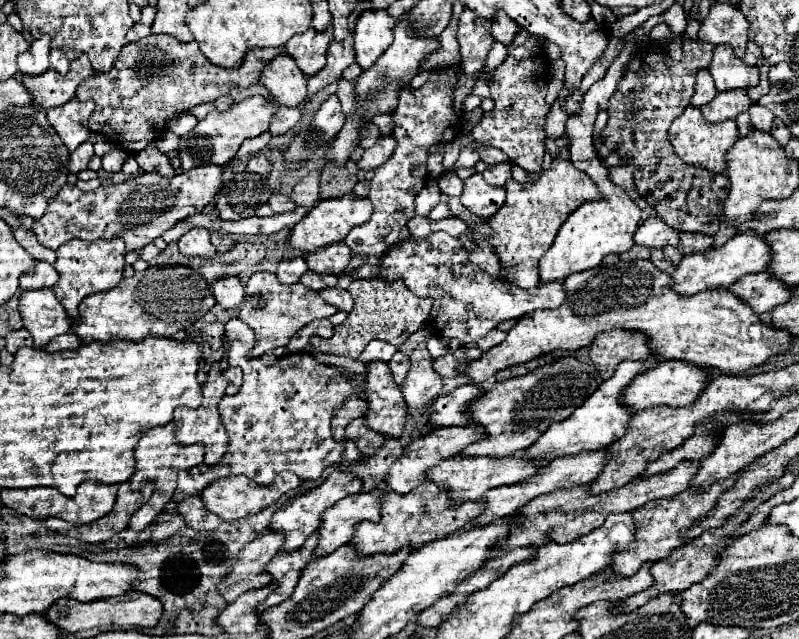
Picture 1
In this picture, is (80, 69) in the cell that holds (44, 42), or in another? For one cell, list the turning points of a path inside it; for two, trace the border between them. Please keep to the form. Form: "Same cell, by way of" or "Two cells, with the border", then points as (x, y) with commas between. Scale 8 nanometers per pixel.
Two cells, with the border (19, 73), (25, 74), (27, 75), (27, 77), (36, 77), (38, 74), (43, 74), (44, 72), (46, 72), (46, 70), (48, 70), (49, 67)

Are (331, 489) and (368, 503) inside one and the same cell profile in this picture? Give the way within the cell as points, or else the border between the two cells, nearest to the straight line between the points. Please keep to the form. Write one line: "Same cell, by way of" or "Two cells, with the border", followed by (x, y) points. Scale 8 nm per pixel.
Two cells, with the border (316, 535), (320, 527), (320, 516), (326, 510), (329, 510), (329, 507), (335, 506), (339, 500), (346, 496), (361, 493)

